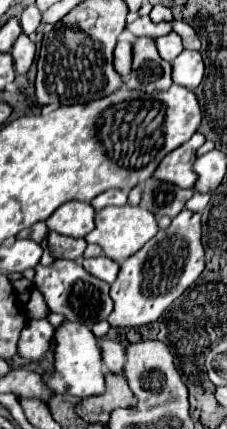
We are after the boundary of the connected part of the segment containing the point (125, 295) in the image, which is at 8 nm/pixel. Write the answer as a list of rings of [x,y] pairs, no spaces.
[[[182,209],[168,229],[158,231],[138,253],[128,257],[120,265],[118,279],[110,285],[110,297],[114,309],[108,315],[112,327],[140,327],[154,323],[162,313],[188,291],[204,271],[204,247],[202,247],[202,215]]]

